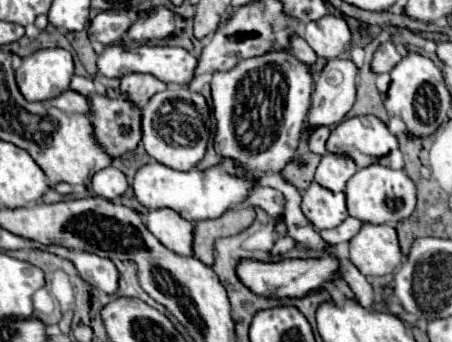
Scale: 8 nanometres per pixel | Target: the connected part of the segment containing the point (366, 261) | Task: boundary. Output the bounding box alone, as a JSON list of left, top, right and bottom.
[349,223,401,277]

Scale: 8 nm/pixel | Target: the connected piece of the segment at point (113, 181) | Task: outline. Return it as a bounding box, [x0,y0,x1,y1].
[89,167,129,201]

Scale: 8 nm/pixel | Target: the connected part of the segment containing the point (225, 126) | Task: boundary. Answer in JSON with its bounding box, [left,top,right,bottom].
[211,51,313,173]

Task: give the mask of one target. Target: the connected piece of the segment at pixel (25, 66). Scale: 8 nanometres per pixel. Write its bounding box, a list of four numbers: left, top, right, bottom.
[15,49,73,101]

